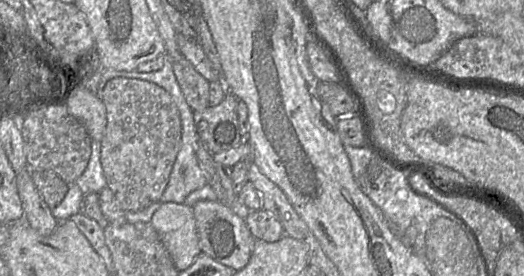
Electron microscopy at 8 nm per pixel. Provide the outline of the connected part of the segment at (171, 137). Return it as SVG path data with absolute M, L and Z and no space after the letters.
M114 78L102 94L106 129L100 141L100 161L107 187L124 212L139 212L159 202L181 147L180 114L171 95L145 80Z

